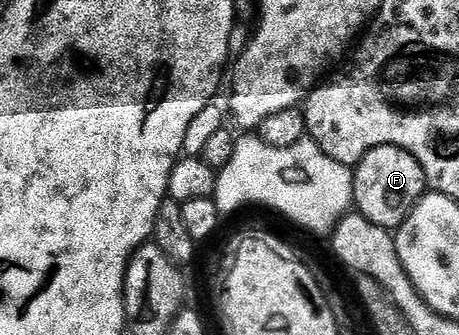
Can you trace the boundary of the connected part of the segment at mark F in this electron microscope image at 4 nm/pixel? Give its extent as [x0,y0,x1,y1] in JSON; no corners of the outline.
[352,146,425,232]

